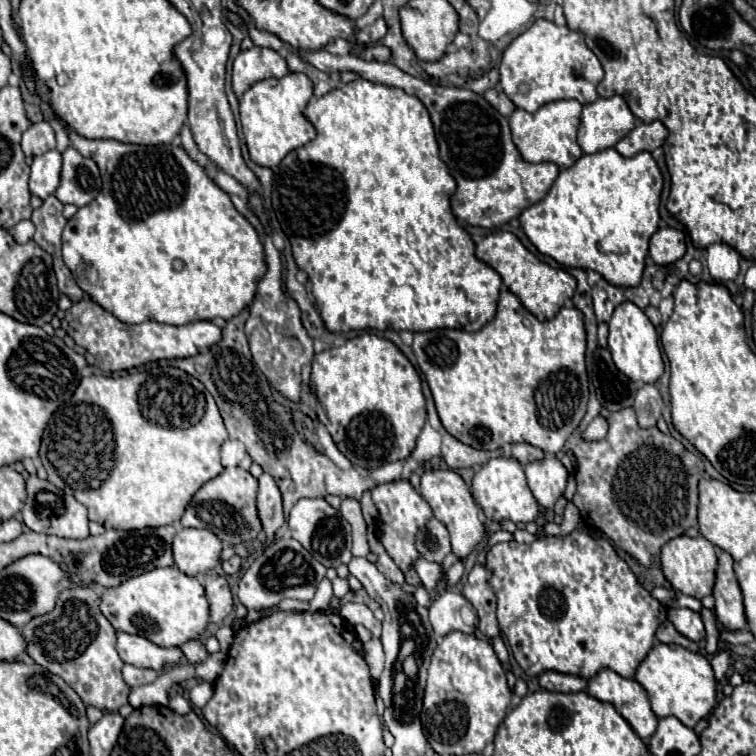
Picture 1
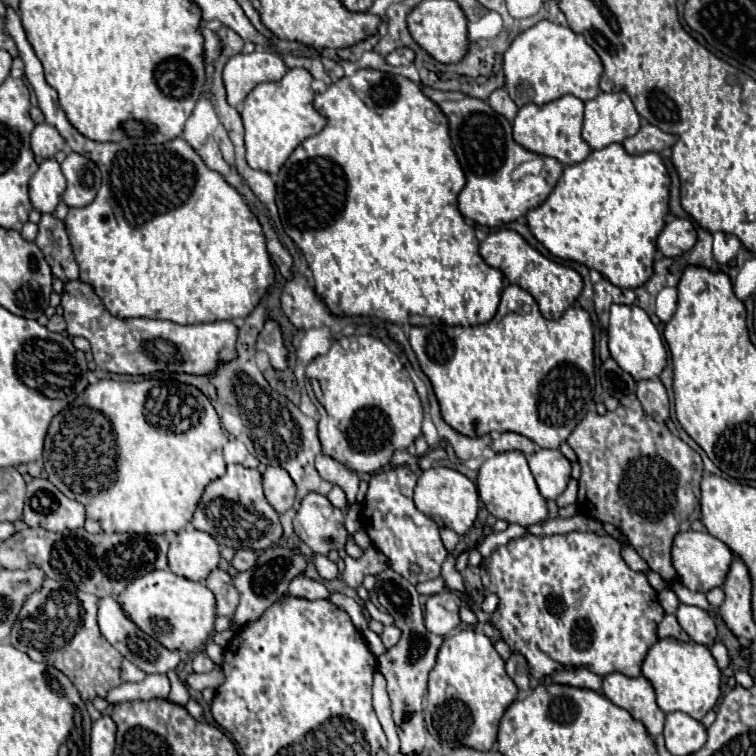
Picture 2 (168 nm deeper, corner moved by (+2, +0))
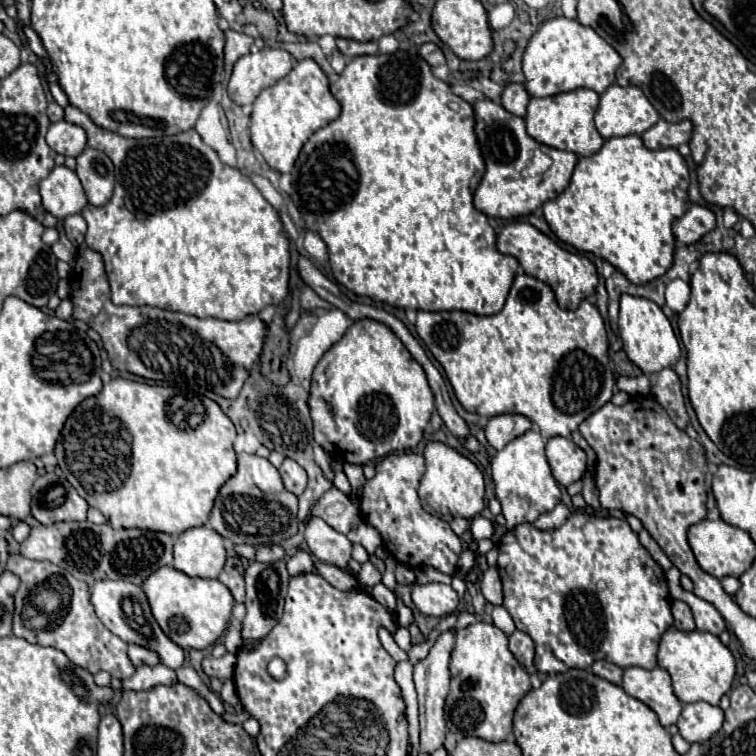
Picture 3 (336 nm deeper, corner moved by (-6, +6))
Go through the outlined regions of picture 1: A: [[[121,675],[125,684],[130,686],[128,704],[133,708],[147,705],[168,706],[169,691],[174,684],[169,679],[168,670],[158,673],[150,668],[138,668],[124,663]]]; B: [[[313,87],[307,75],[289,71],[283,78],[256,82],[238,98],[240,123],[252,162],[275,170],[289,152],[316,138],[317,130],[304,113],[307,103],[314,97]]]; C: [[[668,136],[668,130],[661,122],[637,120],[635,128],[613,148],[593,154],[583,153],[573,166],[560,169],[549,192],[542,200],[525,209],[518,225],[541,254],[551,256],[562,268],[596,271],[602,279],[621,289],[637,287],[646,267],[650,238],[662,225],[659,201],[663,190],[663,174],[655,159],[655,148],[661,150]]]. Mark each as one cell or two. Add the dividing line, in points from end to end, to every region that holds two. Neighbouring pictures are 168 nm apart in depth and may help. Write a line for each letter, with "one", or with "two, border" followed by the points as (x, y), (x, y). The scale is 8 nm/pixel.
A: two, border (158, 673), (150, 683), (130, 688)
B: one
C: two, border (614, 146), (623, 156), (631, 156), (639, 151), (649, 151), (654, 154)

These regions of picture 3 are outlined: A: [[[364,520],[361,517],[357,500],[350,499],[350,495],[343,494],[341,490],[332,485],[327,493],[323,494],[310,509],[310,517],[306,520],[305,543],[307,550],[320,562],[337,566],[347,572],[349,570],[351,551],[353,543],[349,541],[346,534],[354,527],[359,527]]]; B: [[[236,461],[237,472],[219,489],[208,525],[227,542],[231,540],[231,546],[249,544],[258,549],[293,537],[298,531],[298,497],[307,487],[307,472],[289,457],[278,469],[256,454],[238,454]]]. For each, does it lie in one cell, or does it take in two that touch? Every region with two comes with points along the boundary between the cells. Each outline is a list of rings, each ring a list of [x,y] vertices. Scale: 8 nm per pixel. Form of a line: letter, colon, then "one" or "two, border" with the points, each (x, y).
A: two, border (310, 515), (322, 517), (338, 531), (345, 534)
B: two, border (278, 469), (282, 484), (297, 497)

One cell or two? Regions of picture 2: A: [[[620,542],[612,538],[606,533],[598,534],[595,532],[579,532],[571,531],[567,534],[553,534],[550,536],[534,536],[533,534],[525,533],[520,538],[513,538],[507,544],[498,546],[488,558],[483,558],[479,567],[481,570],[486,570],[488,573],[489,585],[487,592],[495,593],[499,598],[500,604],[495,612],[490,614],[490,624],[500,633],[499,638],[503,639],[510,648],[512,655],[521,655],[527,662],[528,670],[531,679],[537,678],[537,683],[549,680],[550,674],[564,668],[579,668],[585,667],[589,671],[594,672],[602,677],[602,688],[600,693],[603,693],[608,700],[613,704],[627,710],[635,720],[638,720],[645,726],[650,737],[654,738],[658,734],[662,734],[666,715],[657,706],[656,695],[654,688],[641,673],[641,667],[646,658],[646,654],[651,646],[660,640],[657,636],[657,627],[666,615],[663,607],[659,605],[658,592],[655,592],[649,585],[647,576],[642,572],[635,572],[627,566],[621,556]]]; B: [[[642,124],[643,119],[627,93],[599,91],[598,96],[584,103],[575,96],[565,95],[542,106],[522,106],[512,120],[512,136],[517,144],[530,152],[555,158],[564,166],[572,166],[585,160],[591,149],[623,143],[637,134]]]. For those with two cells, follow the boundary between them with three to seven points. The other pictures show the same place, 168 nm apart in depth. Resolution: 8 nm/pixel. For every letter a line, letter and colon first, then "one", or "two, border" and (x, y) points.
A: two, border (641, 675), (631, 677), (618, 671), (611, 671), (602, 677)
B: two, border (584, 103), (580, 135), (591, 148)

